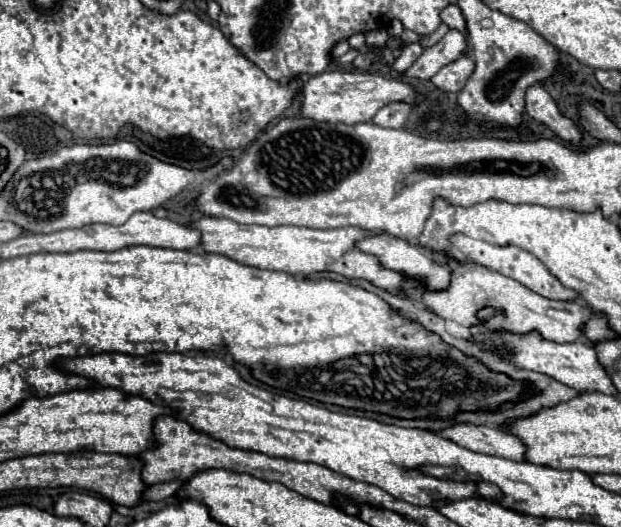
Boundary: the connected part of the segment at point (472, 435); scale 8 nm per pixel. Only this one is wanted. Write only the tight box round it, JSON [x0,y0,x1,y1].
[440,424,526,462]

